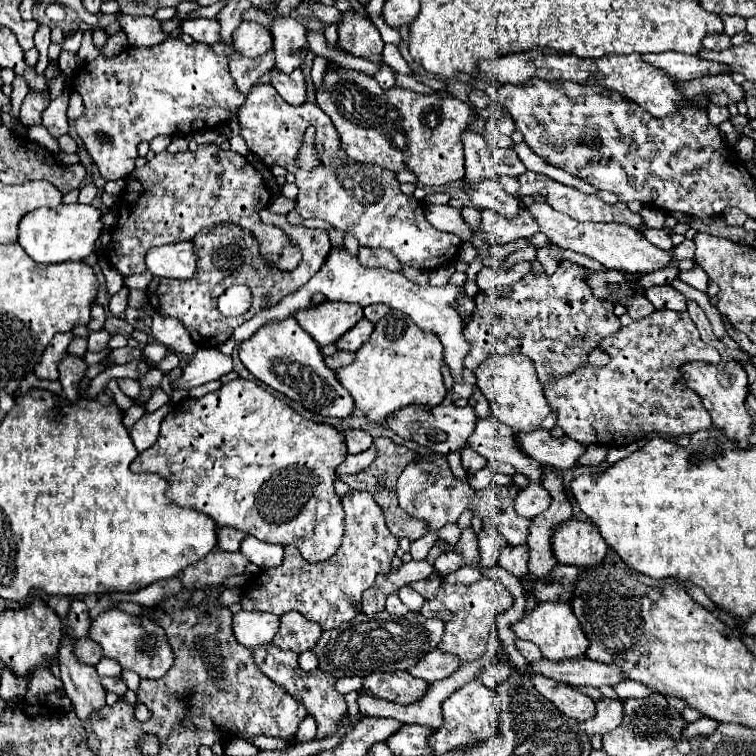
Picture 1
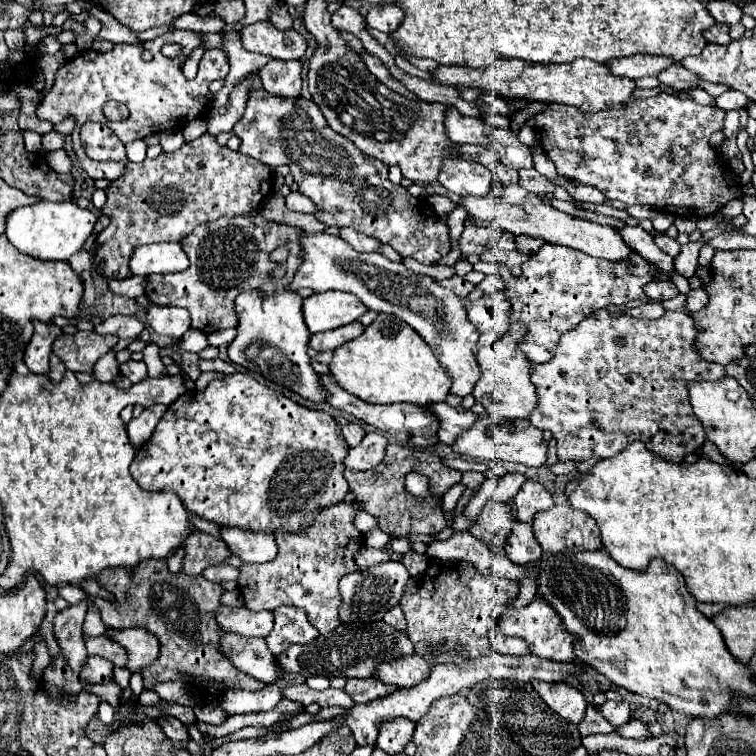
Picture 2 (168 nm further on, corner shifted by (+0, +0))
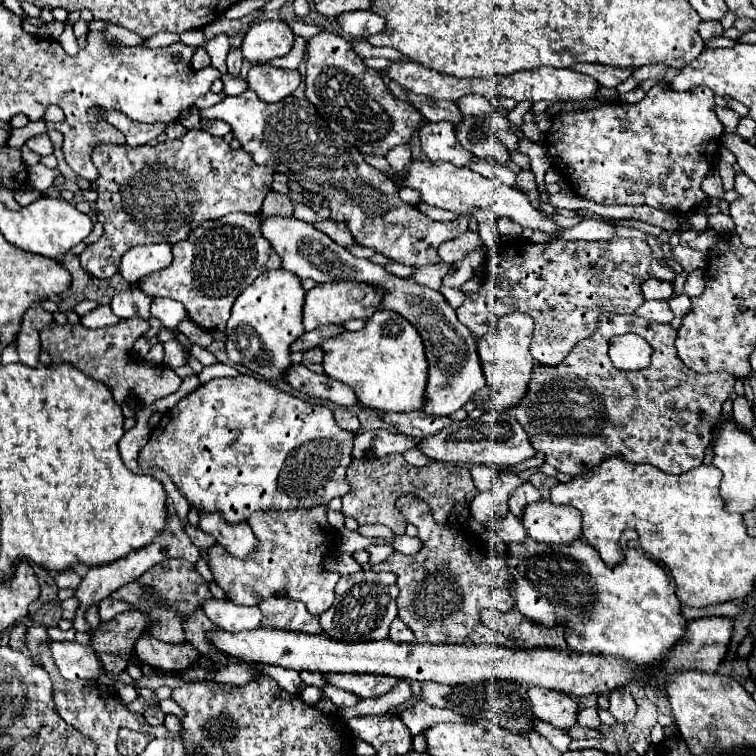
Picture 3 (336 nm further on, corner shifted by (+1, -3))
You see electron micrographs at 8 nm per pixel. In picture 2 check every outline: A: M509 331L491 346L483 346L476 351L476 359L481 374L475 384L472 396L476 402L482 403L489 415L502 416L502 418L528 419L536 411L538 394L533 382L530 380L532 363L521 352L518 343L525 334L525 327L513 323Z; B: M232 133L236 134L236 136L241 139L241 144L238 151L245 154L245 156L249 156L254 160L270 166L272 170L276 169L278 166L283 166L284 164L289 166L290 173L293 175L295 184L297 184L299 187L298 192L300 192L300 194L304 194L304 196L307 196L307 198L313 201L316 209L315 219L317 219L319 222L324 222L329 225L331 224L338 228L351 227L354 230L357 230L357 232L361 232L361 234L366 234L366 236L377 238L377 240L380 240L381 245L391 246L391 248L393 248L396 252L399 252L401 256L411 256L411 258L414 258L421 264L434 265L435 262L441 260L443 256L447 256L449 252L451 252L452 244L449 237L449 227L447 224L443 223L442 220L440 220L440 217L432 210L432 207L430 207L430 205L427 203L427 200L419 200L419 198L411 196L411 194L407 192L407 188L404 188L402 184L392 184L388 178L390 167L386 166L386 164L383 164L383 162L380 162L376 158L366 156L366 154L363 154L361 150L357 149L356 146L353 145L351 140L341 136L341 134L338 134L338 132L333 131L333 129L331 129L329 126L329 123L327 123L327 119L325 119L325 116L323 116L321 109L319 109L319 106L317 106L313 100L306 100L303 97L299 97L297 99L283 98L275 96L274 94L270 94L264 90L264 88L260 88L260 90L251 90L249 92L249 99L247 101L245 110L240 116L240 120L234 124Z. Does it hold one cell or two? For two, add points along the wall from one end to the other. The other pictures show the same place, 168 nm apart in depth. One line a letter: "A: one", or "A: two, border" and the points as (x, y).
A: one
B: one

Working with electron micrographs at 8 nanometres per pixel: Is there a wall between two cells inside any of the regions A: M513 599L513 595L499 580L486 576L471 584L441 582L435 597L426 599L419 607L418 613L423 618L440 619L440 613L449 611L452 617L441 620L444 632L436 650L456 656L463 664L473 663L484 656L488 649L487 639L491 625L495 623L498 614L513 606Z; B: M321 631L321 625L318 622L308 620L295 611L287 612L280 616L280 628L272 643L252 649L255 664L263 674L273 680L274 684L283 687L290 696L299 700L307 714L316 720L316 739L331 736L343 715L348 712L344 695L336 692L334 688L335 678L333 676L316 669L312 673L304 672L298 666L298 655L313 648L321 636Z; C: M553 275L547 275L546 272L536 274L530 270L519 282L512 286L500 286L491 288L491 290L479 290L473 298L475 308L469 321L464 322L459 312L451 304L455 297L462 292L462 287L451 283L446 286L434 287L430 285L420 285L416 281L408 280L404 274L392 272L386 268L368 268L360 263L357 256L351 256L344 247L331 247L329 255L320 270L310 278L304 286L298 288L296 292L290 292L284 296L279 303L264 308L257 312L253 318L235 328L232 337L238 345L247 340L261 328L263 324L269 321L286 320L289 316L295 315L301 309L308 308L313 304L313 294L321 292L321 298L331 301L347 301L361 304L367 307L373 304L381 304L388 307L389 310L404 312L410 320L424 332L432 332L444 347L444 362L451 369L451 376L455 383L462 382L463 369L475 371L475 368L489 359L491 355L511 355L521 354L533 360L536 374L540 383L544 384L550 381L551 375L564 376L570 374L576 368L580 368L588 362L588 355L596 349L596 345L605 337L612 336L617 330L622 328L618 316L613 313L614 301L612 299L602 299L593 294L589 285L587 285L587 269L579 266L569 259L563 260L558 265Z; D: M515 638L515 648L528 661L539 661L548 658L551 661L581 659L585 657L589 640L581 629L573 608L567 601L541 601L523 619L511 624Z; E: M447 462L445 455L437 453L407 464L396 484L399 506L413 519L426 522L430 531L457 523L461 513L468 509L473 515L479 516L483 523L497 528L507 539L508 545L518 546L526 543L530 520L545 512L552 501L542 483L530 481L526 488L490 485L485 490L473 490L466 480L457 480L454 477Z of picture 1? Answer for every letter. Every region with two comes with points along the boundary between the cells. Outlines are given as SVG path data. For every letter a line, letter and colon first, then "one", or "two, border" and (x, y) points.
A: one
B: two, border (272, 643), (283, 649), (289, 649), (297, 655)
C: two, border (466, 322), (463, 332), (469, 341), (470, 349), (463, 359), (464, 368)
D: two, border (516, 638), (519, 637), (531, 641), (544, 656)
E: two, border (520, 488), (514, 499), (513, 507), (521, 516), (529, 520)

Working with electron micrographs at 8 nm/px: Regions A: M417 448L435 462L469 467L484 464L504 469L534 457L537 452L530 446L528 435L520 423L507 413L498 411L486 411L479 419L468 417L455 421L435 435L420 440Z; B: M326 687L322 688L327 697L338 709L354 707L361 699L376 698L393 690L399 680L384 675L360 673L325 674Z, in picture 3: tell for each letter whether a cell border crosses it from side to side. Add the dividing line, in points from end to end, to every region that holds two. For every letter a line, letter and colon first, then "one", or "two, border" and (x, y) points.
A: one
B: two, border (328, 685), (331, 684), (341, 689), (349, 690), (360, 700)

